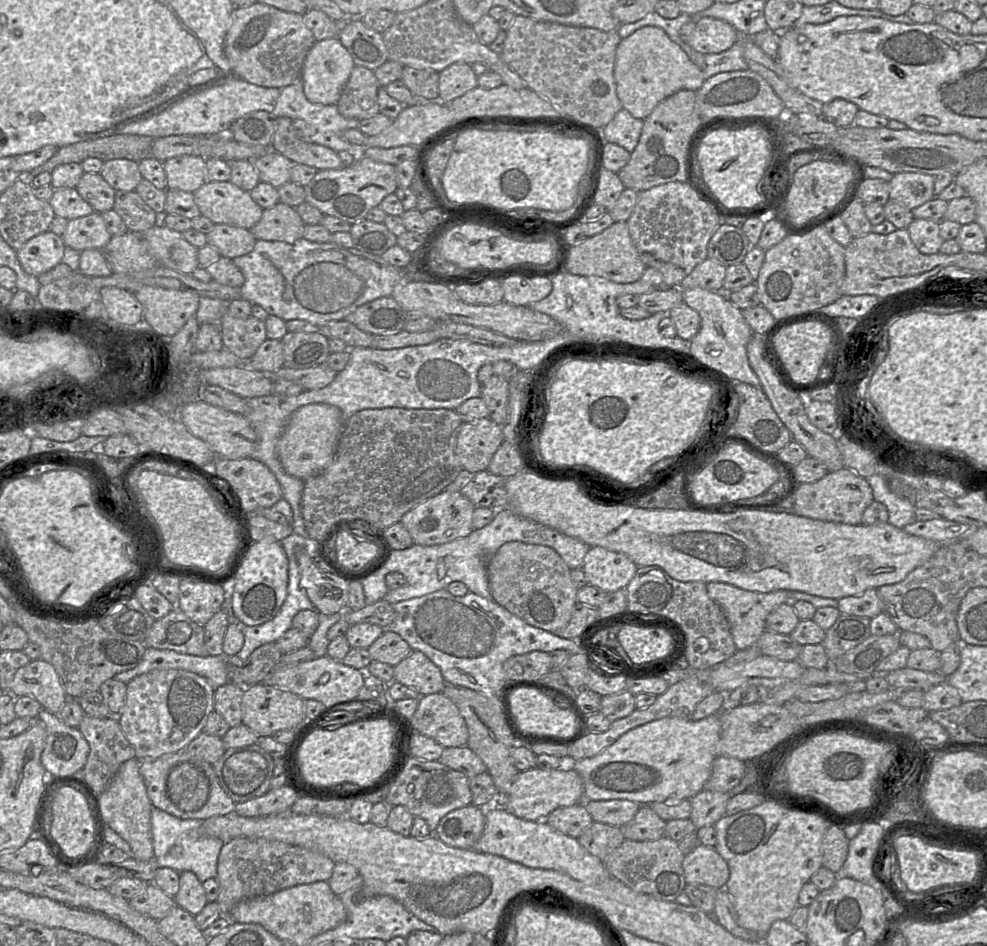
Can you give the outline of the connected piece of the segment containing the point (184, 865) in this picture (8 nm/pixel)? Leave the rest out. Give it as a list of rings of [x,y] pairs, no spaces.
[[[152,807],[152,845],[154,861],[158,868],[171,868],[178,873],[191,871],[201,884],[208,879],[216,879],[218,856],[224,842],[218,838],[204,835],[202,833],[202,823],[202,820],[179,819]]]

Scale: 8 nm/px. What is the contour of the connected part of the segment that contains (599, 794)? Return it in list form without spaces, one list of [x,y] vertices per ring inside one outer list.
[[[719,714],[701,720],[664,717],[627,731],[595,756],[575,762],[566,761],[565,765],[571,766],[582,778],[585,800],[626,799],[641,805],[691,800],[704,789],[711,775],[712,764],[717,757],[720,731]]]

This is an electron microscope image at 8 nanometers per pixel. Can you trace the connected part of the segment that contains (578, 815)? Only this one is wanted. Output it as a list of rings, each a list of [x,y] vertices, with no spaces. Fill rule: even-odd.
[[[584,801],[572,806],[559,807],[544,820],[557,831],[574,838],[578,838],[593,823]]]

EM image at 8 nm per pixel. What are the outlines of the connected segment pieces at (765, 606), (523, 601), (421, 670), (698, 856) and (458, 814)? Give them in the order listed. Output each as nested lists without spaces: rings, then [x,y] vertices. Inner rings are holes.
[[[709,582],[706,584],[706,588],[708,596],[724,612],[737,650],[745,650],[755,644],[766,630],[767,616],[776,607],[790,602],[790,591],[787,590],[777,590],[769,593],[752,592],[723,582]]]
[[[521,541],[504,543],[488,564],[492,599],[527,623],[555,632],[570,621],[577,603],[571,569],[551,547]]]
[[[412,650],[394,666],[393,680],[414,689],[420,696],[443,692],[446,686],[438,666],[419,650]]]
[[[700,844],[684,856],[683,870],[686,884],[702,884],[724,889],[729,879],[729,867],[714,847]]]
[[[470,804],[448,812],[433,834],[449,846],[469,849],[480,838],[484,827],[485,808]]]

